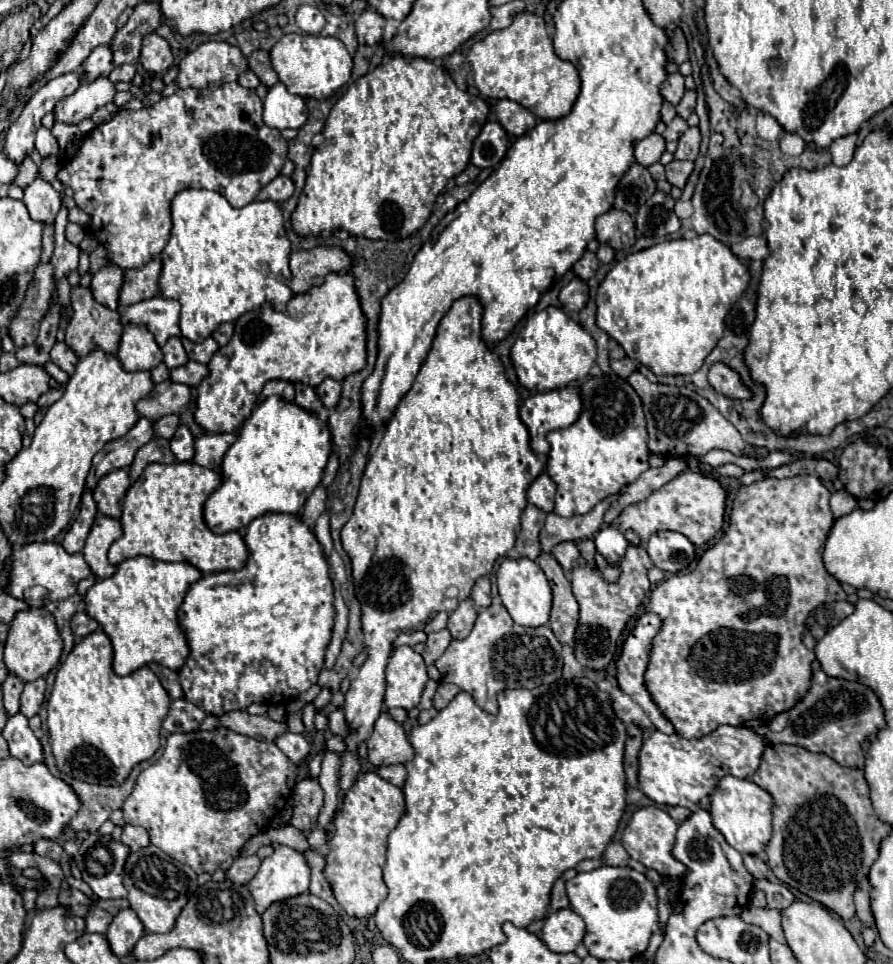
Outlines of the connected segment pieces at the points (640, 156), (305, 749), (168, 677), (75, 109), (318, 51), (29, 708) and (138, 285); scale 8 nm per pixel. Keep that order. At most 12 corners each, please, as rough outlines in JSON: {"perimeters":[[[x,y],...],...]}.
{"perimeters":[[[650,134],[634,148],[634,158],[642,166],[660,160],[664,138]],[[284,732],[274,740],[298,766],[310,746],[302,734]],[[148,664],[172,698],[182,698],[178,674],[160,664]],[[108,78],[84,82],[54,108],[54,122],[78,124],[114,100]],[[284,34],[270,50],[290,94],[324,100],[350,80],[338,38]],[[44,678],[28,682],[20,714],[36,716],[46,694]],[[162,262],[124,272],[120,308],[154,298]]]}

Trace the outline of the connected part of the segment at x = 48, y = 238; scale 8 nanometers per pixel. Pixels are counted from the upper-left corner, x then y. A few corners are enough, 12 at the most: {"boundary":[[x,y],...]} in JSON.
{"boundary":[[54,228],[44,230],[42,264],[50,260],[54,250]]}

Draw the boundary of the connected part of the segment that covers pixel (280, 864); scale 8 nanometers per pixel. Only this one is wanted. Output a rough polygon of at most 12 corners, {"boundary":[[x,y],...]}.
{"boundary":[[278,846],[246,886],[262,914],[308,892],[300,852]]}

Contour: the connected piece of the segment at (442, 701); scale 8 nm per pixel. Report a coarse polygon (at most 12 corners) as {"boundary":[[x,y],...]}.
{"boundary":[[440,682],[434,708],[442,710],[460,692],[456,684]]}

